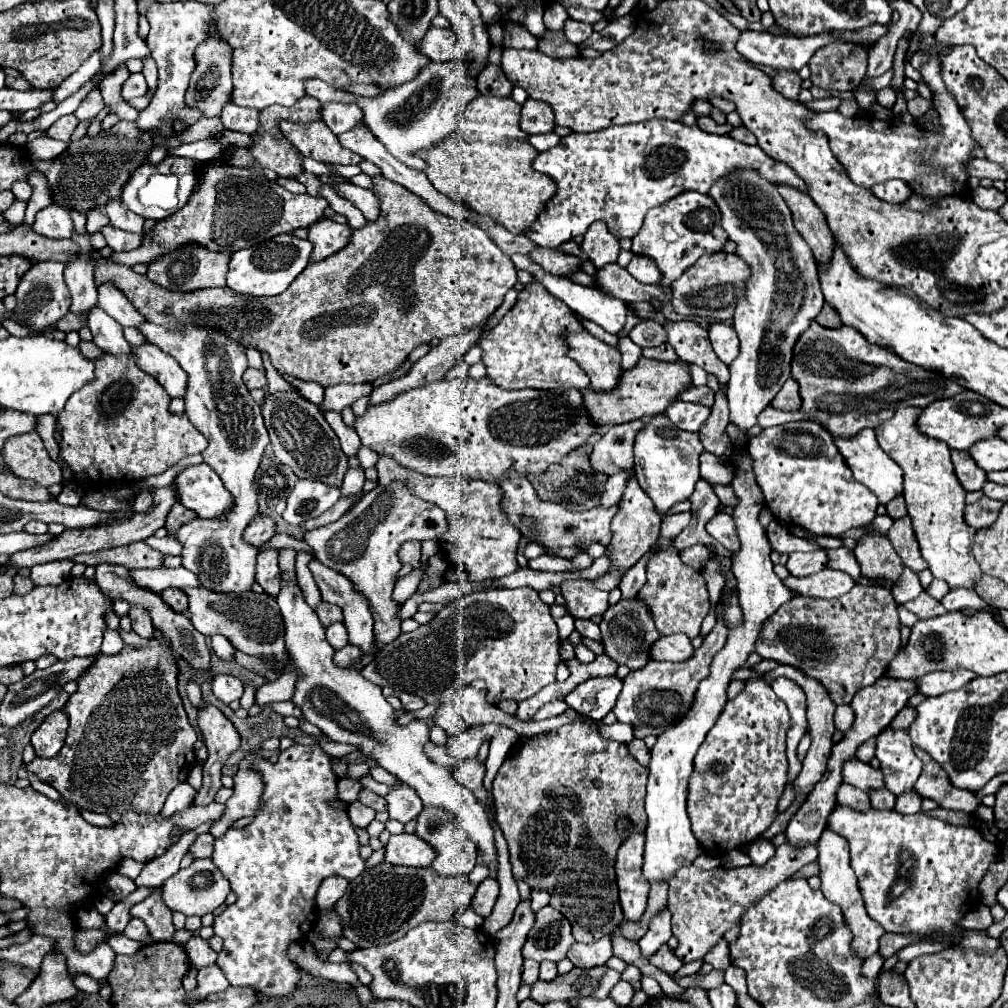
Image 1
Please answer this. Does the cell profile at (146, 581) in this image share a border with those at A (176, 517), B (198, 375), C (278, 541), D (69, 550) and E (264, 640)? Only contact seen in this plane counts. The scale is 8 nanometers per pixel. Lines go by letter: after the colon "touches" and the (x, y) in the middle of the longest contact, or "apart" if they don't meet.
A: apart
B: touches (192, 572)
C: apart
D: apart
E: touches (190, 586)

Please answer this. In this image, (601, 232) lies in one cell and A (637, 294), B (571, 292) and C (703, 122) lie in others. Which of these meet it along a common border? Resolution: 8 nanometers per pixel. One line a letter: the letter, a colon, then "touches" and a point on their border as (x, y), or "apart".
A: touches (607, 264)
B: apart
C: apart

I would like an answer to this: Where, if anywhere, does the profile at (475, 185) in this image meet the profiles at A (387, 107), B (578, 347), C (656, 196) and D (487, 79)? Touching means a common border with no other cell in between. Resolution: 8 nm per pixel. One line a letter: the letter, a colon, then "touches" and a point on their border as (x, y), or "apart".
A: touches (433, 146)
B: apart
C: touches (550, 197)
D: touches (494, 95)

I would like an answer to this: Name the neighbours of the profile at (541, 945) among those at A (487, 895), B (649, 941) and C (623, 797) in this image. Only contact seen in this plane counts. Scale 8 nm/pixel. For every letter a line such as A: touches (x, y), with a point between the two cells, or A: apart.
A: apart
B: apart
C: touches (566, 920)

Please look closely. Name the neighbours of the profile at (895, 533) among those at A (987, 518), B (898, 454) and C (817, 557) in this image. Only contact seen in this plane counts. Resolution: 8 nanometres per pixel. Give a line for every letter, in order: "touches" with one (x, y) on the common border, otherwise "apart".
A: apart
B: touches (917, 541)
C: apart

